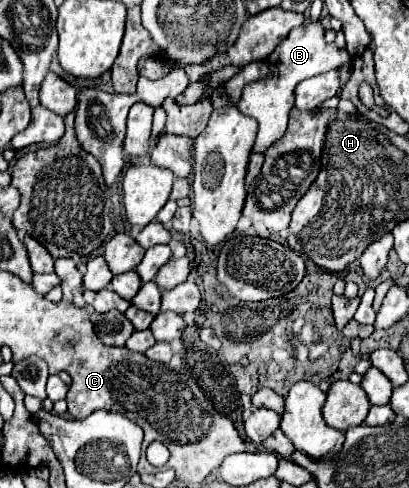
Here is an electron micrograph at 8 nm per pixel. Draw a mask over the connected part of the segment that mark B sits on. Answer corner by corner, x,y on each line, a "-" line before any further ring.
321,20
303,24
295,30
289,32
289,36
275,48
275,52
267,58
269,74
267,78
249,82
243,88
243,96
237,102
237,108
241,114
249,114
251,118
257,120
259,130
257,130
257,140
253,144
253,152
265,152
275,140
279,140
285,130
287,130
287,120
289,120
289,110
293,108
295,102
295,86
311,76
341,68
351,62
351,56
347,50
337,48
335,44
325,42
325,28

